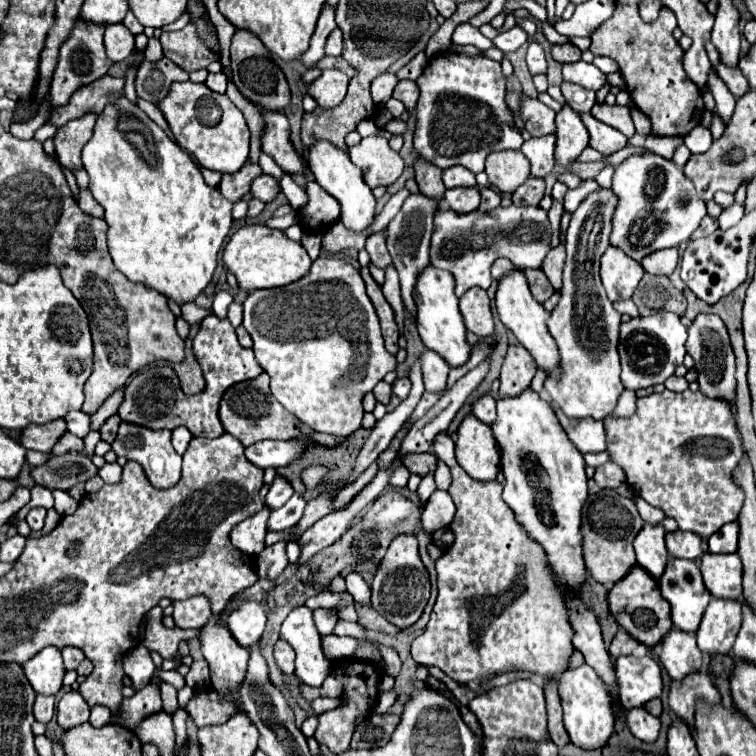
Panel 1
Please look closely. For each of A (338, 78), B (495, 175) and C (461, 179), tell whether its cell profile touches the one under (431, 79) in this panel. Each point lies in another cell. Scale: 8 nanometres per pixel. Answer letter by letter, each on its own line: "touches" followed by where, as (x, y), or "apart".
A: apart
B: touches (496, 151)
C: touches (461, 166)

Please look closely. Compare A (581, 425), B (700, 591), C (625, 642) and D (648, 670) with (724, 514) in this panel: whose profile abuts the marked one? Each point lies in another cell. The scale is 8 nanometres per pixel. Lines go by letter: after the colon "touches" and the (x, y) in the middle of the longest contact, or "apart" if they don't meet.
A: touches (605, 435)
B: apart
C: apart
D: apart

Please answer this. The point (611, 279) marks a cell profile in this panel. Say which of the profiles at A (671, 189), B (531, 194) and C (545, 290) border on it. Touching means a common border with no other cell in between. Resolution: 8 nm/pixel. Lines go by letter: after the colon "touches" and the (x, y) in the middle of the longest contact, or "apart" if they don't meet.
A: touches (625, 253)
B: apart
C: apart

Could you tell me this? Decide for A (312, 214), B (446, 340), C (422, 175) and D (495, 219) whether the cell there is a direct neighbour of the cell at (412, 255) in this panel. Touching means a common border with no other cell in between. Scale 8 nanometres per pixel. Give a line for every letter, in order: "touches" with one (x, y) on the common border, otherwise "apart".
A: apart
B: touches (414, 289)
C: touches (430, 197)
D: touches (430, 239)

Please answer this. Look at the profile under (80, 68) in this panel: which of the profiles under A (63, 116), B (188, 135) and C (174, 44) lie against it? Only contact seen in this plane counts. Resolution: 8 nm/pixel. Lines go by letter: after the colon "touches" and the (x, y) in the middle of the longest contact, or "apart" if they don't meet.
A: touches (79, 88)
B: apart
C: apart

